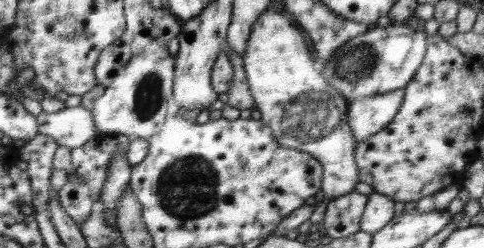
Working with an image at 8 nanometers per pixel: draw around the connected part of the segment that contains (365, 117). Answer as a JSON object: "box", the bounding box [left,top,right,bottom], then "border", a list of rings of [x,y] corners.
{"box":[349,87,405,142],"border":[[[405,87],[374,97],[349,101],[349,125],[357,142],[365,142],[369,136],[385,128],[403,102]]]}

